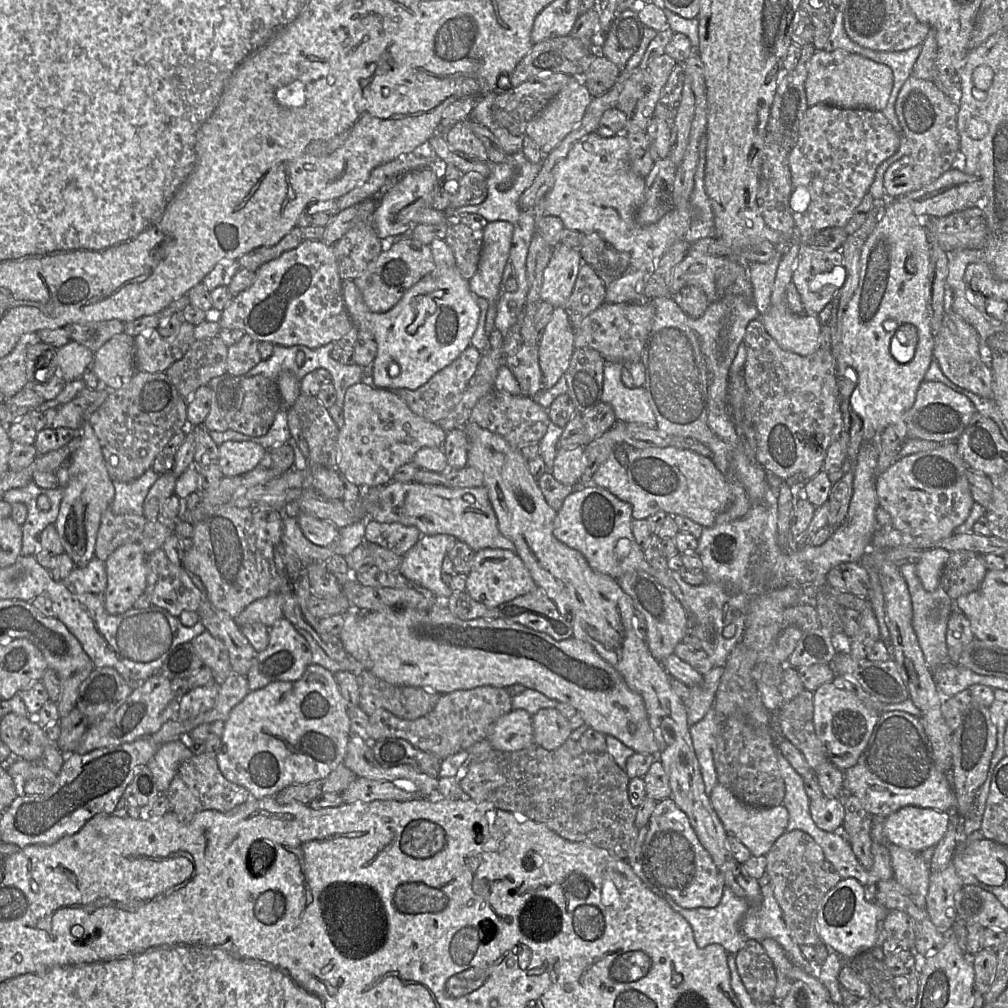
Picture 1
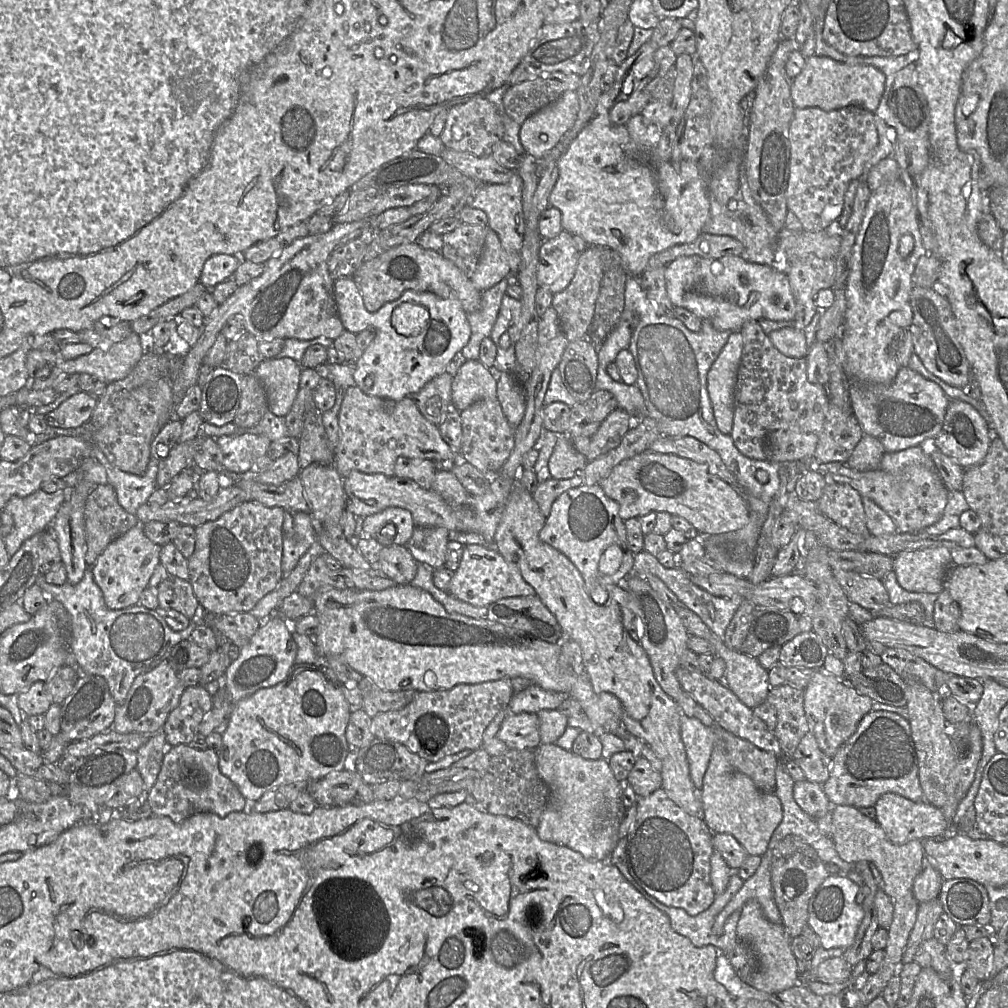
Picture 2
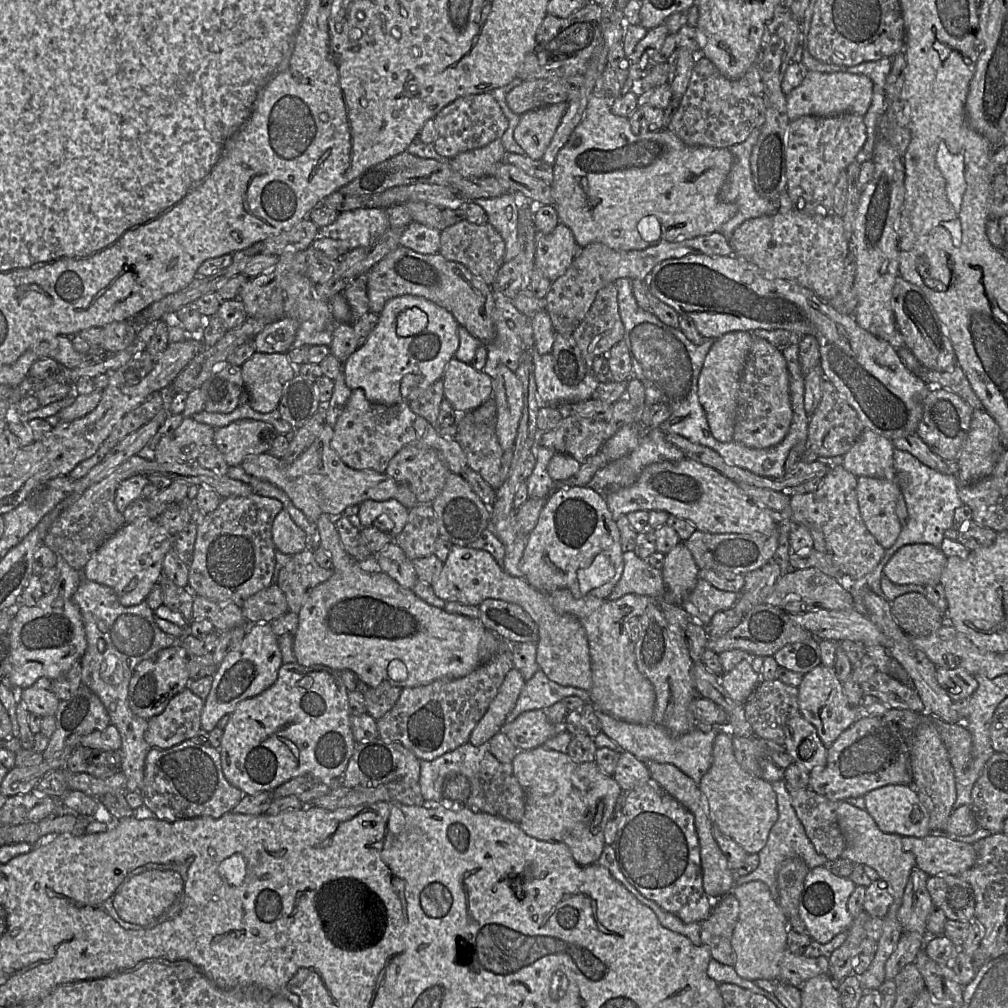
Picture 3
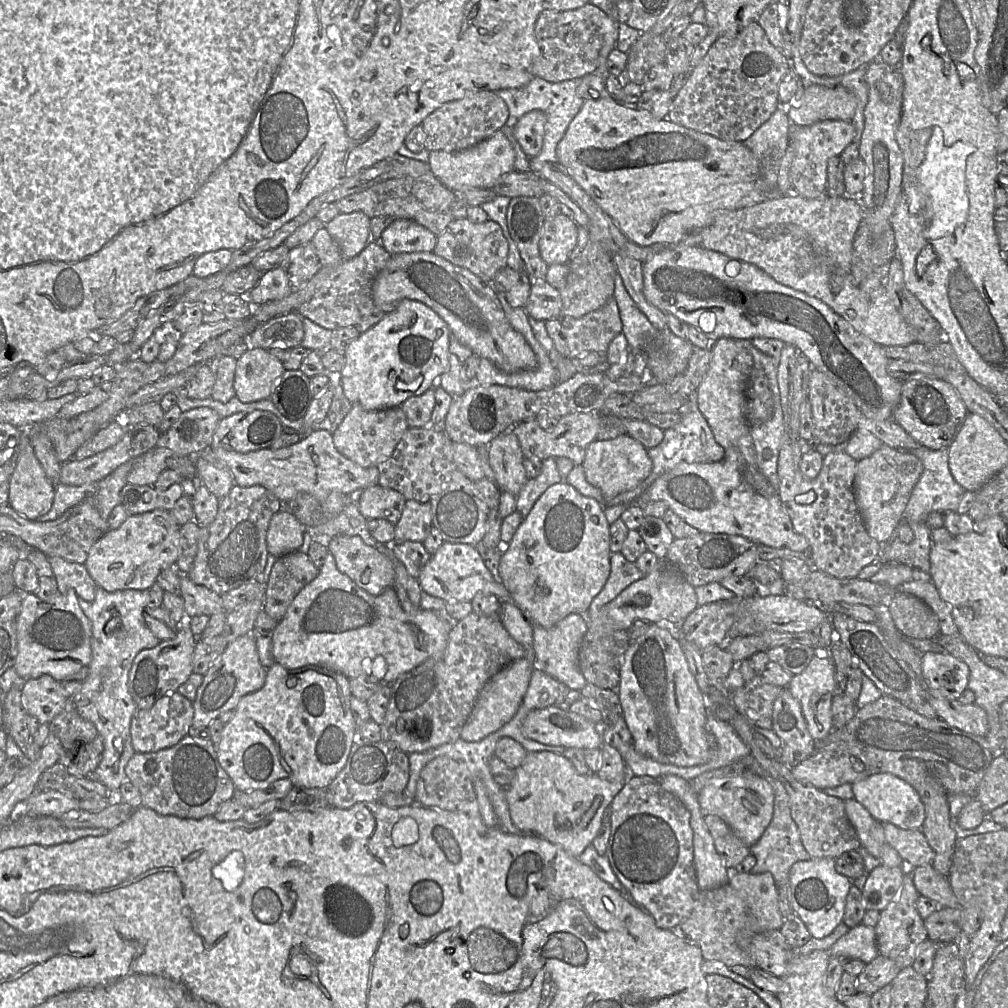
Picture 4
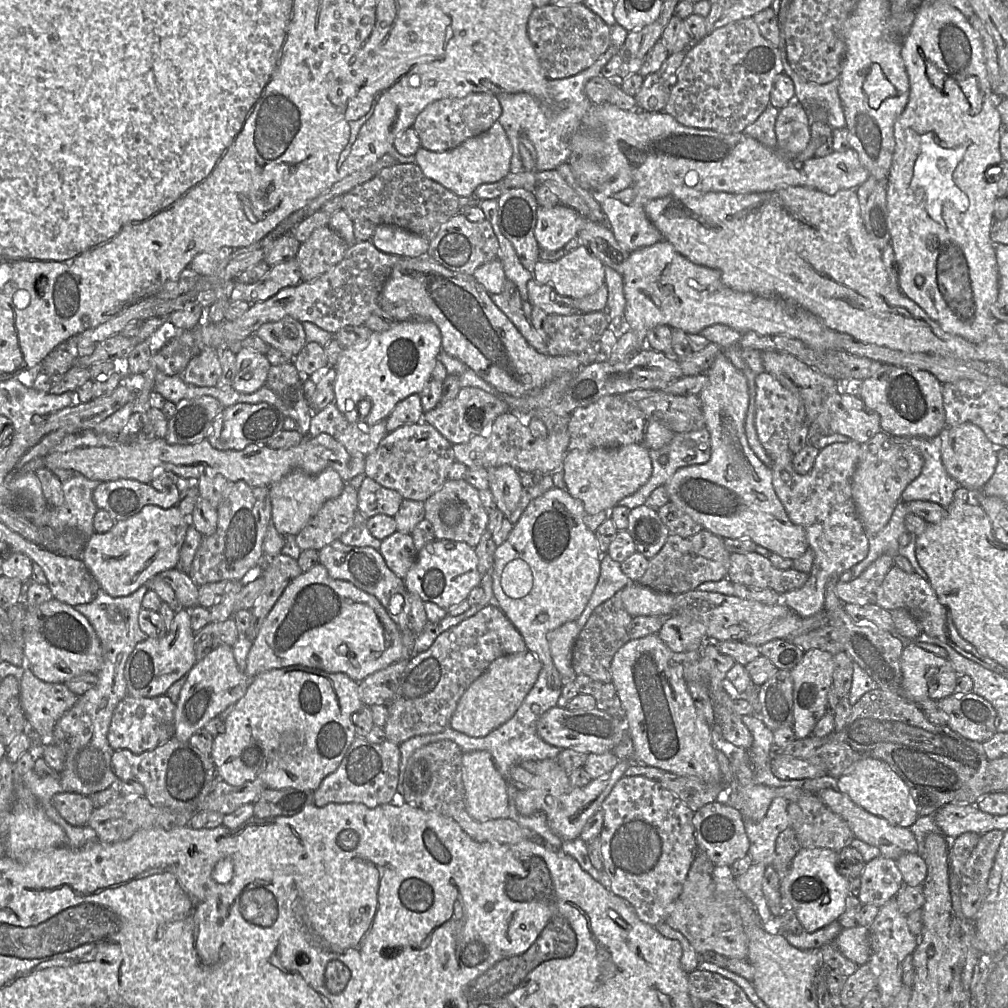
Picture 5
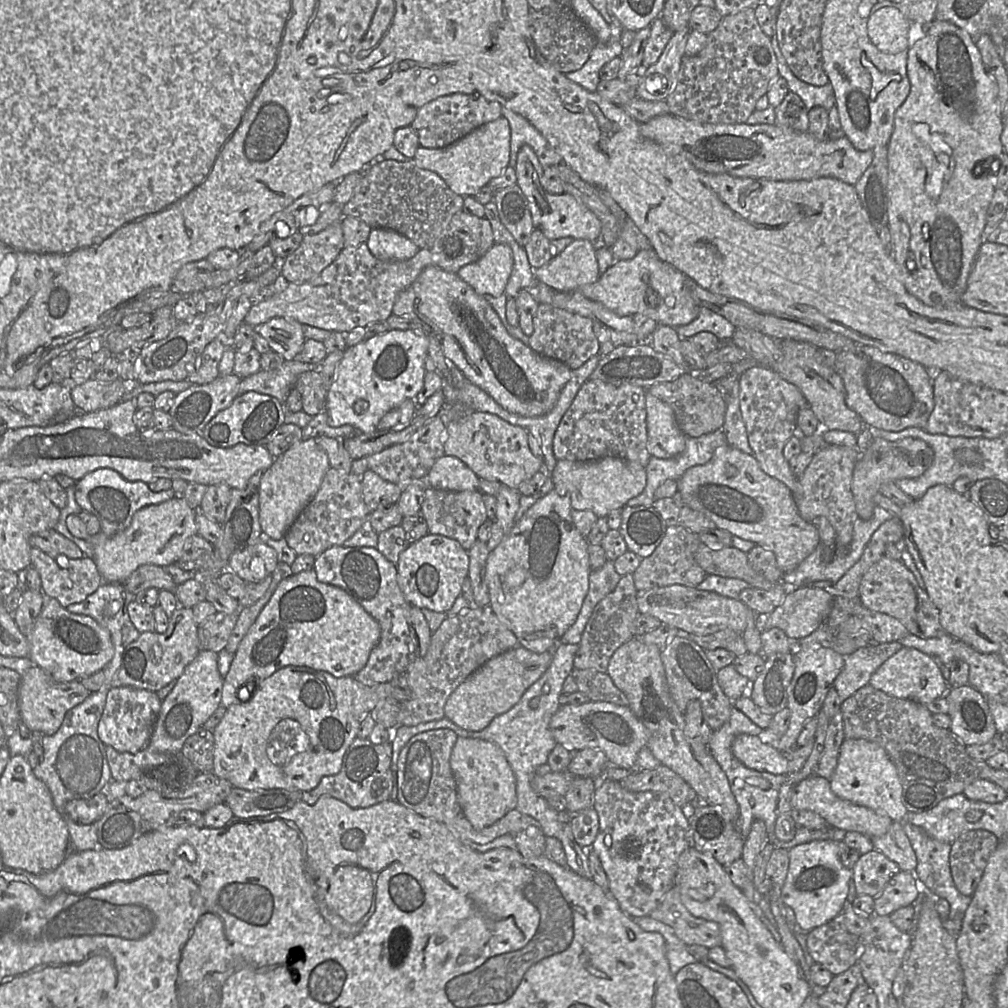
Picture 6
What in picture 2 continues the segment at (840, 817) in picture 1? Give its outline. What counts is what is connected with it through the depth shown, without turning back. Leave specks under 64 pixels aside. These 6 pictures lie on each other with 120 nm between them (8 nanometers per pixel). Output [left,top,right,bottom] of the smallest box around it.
[793,779,833,819]

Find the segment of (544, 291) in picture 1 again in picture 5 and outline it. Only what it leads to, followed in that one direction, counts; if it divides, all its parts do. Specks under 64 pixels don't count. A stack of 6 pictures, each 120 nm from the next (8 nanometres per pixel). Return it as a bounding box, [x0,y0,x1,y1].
[535,203,585,252]

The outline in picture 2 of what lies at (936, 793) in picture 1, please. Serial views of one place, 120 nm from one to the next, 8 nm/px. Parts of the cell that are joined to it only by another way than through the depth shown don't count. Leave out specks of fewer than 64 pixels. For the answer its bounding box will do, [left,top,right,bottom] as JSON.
[822,711,925,807]

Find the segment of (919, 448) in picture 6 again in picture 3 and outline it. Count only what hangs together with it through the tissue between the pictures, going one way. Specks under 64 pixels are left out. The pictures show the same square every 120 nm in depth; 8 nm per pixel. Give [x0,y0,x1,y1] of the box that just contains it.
[857,477,903,549]

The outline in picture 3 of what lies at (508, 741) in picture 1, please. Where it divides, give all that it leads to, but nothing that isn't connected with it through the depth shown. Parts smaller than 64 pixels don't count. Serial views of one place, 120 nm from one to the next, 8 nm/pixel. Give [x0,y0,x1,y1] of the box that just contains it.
[500,710,565,751]

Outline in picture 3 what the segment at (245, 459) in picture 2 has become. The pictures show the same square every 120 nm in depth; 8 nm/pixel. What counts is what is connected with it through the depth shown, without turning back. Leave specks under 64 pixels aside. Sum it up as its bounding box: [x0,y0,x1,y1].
[214,419,278,466]

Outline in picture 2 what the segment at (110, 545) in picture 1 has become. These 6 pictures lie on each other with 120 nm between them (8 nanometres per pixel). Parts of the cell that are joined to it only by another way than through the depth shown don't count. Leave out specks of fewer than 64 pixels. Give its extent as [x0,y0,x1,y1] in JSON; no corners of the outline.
[84,483,140,567]

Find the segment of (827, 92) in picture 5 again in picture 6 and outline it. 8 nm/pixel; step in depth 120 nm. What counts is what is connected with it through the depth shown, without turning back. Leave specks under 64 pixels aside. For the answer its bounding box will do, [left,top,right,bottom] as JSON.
[770,31,835,111]

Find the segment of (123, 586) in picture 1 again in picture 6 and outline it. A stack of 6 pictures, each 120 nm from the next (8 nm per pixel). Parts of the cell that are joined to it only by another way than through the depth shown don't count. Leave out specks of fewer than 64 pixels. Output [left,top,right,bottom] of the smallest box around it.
[66,496,197,583]

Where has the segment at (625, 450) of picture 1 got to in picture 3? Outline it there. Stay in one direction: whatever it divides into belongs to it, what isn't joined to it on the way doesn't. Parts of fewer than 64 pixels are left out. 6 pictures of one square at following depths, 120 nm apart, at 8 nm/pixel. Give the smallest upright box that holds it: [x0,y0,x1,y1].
[604,458,783,534]

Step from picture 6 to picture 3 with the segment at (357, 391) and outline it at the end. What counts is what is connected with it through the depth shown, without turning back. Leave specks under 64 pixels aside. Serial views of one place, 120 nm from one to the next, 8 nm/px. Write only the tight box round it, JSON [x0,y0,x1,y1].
[342,295,459,405]

